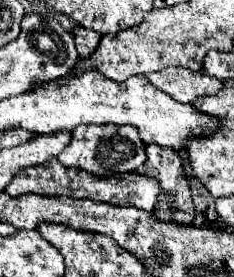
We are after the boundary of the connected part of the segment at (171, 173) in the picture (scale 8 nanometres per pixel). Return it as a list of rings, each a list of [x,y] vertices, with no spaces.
[[[147,145],[145,151],[147,151],[147,161],[143,163],[143,167],[137,169],[137,173],[157,177],[161,187],[163,187],[163,193],[159,195],[159,201],[157,201],[157,207],[155,207],[153,213],[161,221],[177,221],[177,223],[183,223],[183,225],[191,225],[191,221],[195,217],[195,205],[193,205],[193,199],[191,199],[191,187],[189,187],[189,179],[185,175],[181,155],[175,149],[163,149],[159,145]]]

